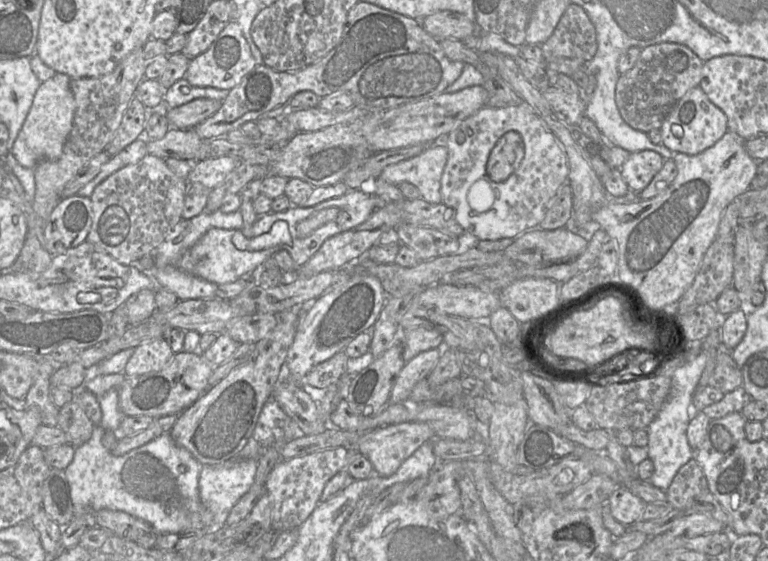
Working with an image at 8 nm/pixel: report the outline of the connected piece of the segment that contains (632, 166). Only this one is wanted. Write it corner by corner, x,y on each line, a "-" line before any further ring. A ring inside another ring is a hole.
655,151
630,153
619,168
629,190
640,193
663,168
665,159

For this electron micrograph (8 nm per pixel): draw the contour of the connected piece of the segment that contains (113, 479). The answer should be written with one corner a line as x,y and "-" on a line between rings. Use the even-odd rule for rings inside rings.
95,426
89,440
75,449
71,463
64,469
76,516
90,511
112,509
127,512
148,522
159,534
183,533
194,530
191,518
201,507
199,496
200,462
184,447
178,445
170,433
163,433
150,442
137,447
126,454
115,456
102,443
104,430

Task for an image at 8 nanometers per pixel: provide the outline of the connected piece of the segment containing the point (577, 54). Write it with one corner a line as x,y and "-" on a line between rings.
570,3
552,35
541,46
545,58
576,58
588,62
598,48
595,26
581,6

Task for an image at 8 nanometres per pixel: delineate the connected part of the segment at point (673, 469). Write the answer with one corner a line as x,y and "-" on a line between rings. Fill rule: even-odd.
698,350
696,356
671,373
671,390
655,419
646,428
648,434
648,459
654,464
652,476
648,479
655,487
666,491
678,470
694,458
695,450
687,439
687,428
693,414
692,398
707,363
707,355

